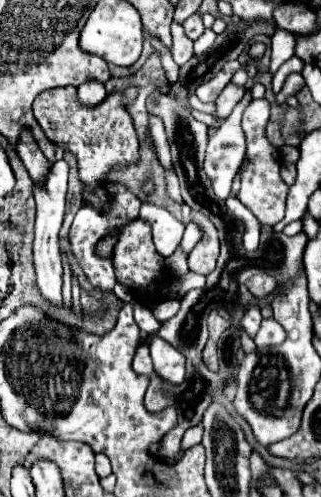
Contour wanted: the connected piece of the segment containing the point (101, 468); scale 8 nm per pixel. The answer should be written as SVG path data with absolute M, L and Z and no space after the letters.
M102 453L95 455L95 471L98 477L107 477L112 474L111 463L106 455Z

